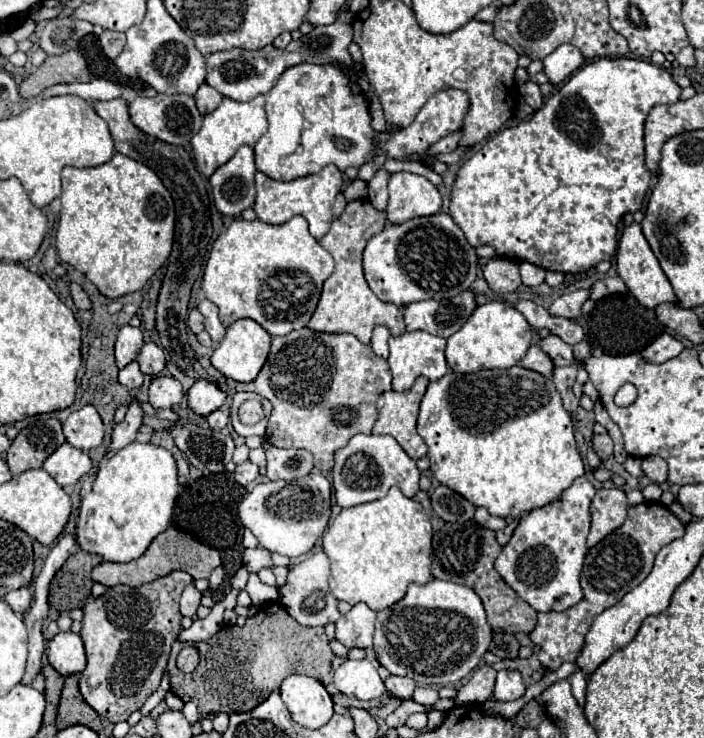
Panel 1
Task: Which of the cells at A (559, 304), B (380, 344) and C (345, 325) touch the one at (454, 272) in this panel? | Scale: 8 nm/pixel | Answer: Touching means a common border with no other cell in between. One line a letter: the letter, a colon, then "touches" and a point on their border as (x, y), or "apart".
A: apart
B: apart
C: touches (364, 275)

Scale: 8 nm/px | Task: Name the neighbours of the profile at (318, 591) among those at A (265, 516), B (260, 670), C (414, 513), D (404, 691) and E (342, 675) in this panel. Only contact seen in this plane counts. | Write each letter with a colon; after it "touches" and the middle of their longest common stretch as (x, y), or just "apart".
A: touches (306, 555)
B: touches (295, 619)
C: touches (329, 573)
D: apart
E: apart

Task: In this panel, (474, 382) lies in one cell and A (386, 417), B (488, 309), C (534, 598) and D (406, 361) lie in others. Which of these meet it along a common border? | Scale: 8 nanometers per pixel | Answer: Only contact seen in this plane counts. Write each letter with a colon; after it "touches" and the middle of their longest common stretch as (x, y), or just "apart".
A: touches (417, 418)
B: touches (482, 369)
C: touches (554, 499)
D: touches (440, 377)

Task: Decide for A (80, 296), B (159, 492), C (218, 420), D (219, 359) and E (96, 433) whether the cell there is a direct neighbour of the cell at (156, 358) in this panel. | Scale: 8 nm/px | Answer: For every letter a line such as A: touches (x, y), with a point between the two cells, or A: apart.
A: apart
B: apart
C: apart
D: apart
E: apart

